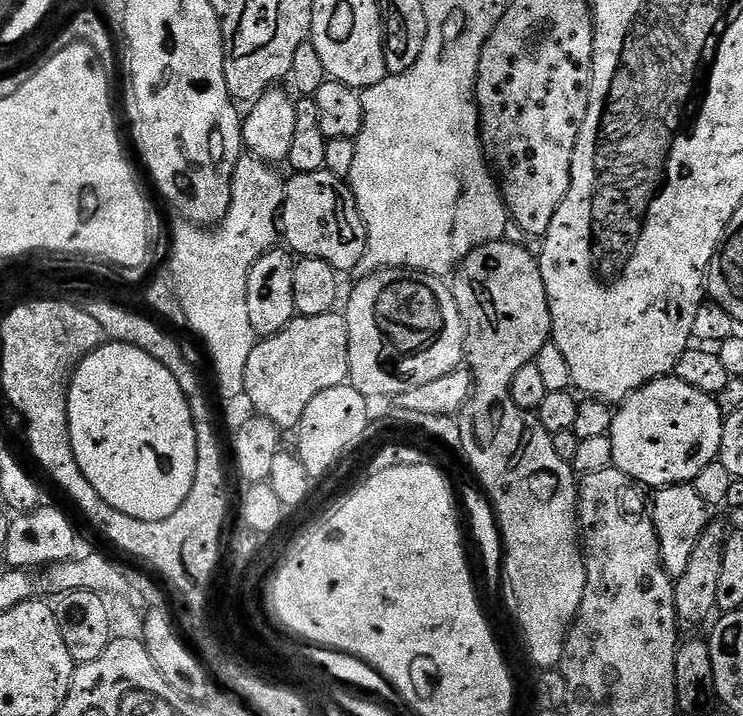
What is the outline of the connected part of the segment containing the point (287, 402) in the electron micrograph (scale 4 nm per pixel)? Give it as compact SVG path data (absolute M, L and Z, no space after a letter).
M336 310L313 316L297 315L278 334L257 339L246 361L244 396L252 403L251 411L265 416L281 430L299 429L306 406L322 390L330 390L348 380L349 346L348 327Z

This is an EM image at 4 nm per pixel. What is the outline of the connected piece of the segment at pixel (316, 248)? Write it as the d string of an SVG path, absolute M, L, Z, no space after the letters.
M326 170L318 172L297 172L285 183L284 186L284 207L280 210L278 217L282 225L282 240L285 245L297 257L318 258L326 262L337 273L345 274L353 268L359 269L362 258L366 254L366 226L360 217L360 211L352 197L352 190L341 177L330 174Z

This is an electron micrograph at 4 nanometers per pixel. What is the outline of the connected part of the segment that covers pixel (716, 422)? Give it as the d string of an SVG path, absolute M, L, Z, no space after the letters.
M675 375L651 380L627 396L623 404L615 409L610 433L614 446L613 465L648 490L689 483L702 466L713 463L719 457L725 419L713 397L702 394L702 390L694 390L694 386L686 386L686 382L676 379Z

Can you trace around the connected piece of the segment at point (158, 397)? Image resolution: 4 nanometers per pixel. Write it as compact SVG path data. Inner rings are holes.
M105 342L98 350L94 350L88 357L76 367L72 373L72 381L68 383L68 425L70 426L70 446L74 446L74 458L78 458L78 466L82 466L82 474L86 474L86 479L94 490L114 510L122 510L122 514L130 514L130 518L138 518L142 522L158 522L162 518L170 518L182 502L186 502L186 494L190 494L190 486L194 486L194 474L198 466L198 442L196 441L196 431L192 421L192 411L188 405L186 394L182 386L178 386L178 378L158 362L158 358L150 358L146 350L138 350L138 346L129 344L117 344L115 342Z

